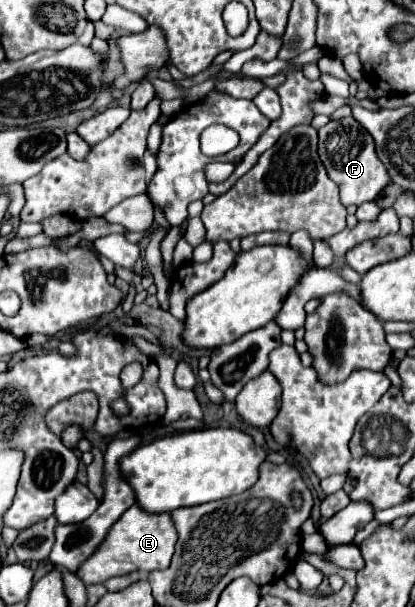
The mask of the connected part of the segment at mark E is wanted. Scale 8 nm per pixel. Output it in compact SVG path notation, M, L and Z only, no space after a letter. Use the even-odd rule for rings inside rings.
M135 503L111 527L103 545L97 549L95 555L91 555L79 567L77 575L79 579L83 579L85 585L93 585L93 583L103 583L109 577L117 577L131 571L151 573L155 569L167 569L175 551L175 543L177 543L177 529L171 519L171 513L149 513Z

